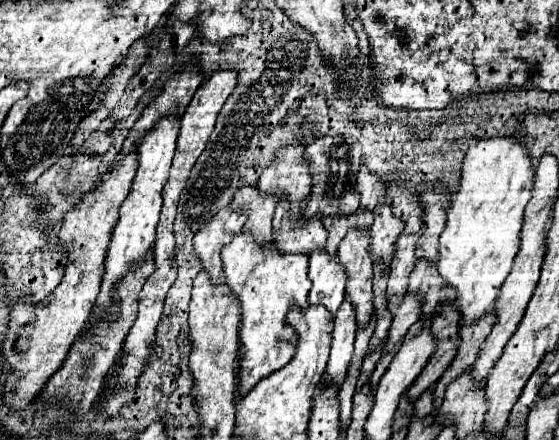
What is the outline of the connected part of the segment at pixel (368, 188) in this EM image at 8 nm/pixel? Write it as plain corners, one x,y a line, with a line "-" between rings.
365,166
359,170
357,174
357,192
361,196
361,206
359,210
367,210
373,212
373,208
379,204
379,196
385,196
385,184
381,178
377,178
375,174
371,174

